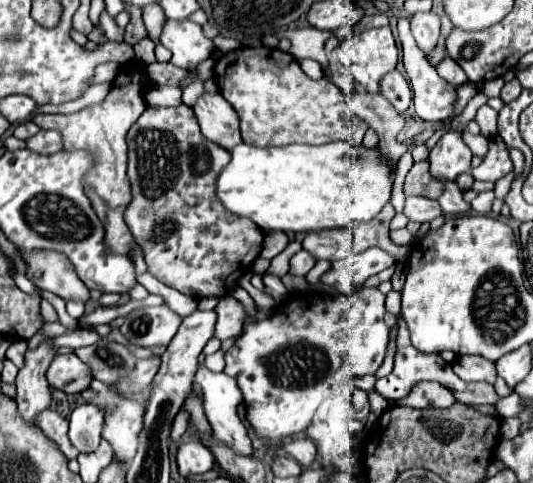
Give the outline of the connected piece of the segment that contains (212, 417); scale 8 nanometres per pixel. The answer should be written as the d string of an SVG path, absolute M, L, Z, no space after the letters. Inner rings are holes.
M199 365L193 381L201 387L203 391L203 399L205 399L205 415L213 427L213 433L221 439L221 441L229 441L231 447L243 455L251 455L253 453L253 447L251 447L251 439L247 437L247 429L245 425L241 423L237 411L239 411L239 405L243 403L243 393L237 385L237 379L229 377L227 373L213 373L209 371L205 365Z

